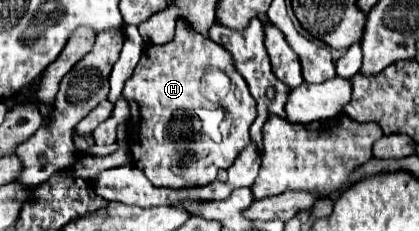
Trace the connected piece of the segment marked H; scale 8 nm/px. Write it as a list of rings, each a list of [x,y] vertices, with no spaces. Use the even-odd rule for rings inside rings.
[[[185,18],[177,20],[175,36],[167,44],[145,44],[139,64],[123,86],[123,98],[131,108],[127,120],[127,144],[133,164],[153,186],[165,188],[205,186],[213,182],[217,170],[229,168],[237,154],[249,144],[249,126],[257,116],[257,106],[249,94],[249,86],[235,70],[231,52],[195,32]],[[211,68],[219,68],[231,78],[229,98],[219,106],[223,118],[217,122],[217,136],[209,136],[203,130],[203,120],[199,116],[203,108],[209,108],[209,100],[199,92],[199,84],[203,74]]]

